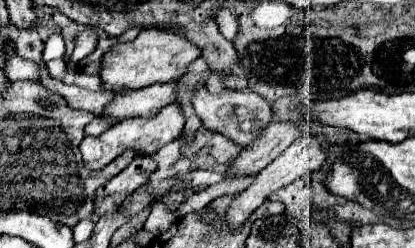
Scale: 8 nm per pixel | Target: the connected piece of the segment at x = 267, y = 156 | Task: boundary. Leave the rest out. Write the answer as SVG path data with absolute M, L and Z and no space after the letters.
M272 122L250 146L242 148L232 160L228 176L254 176L266 168L284 148L288 148L302 134L296 124Z

